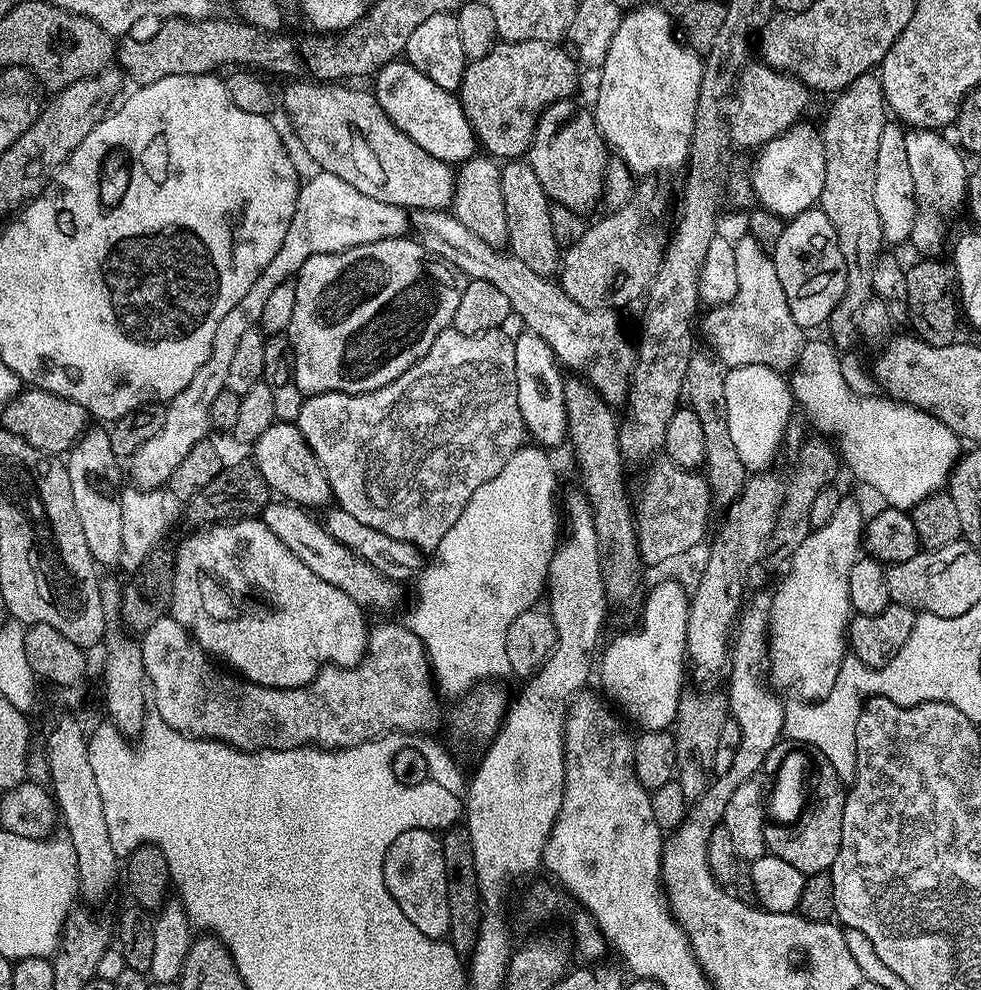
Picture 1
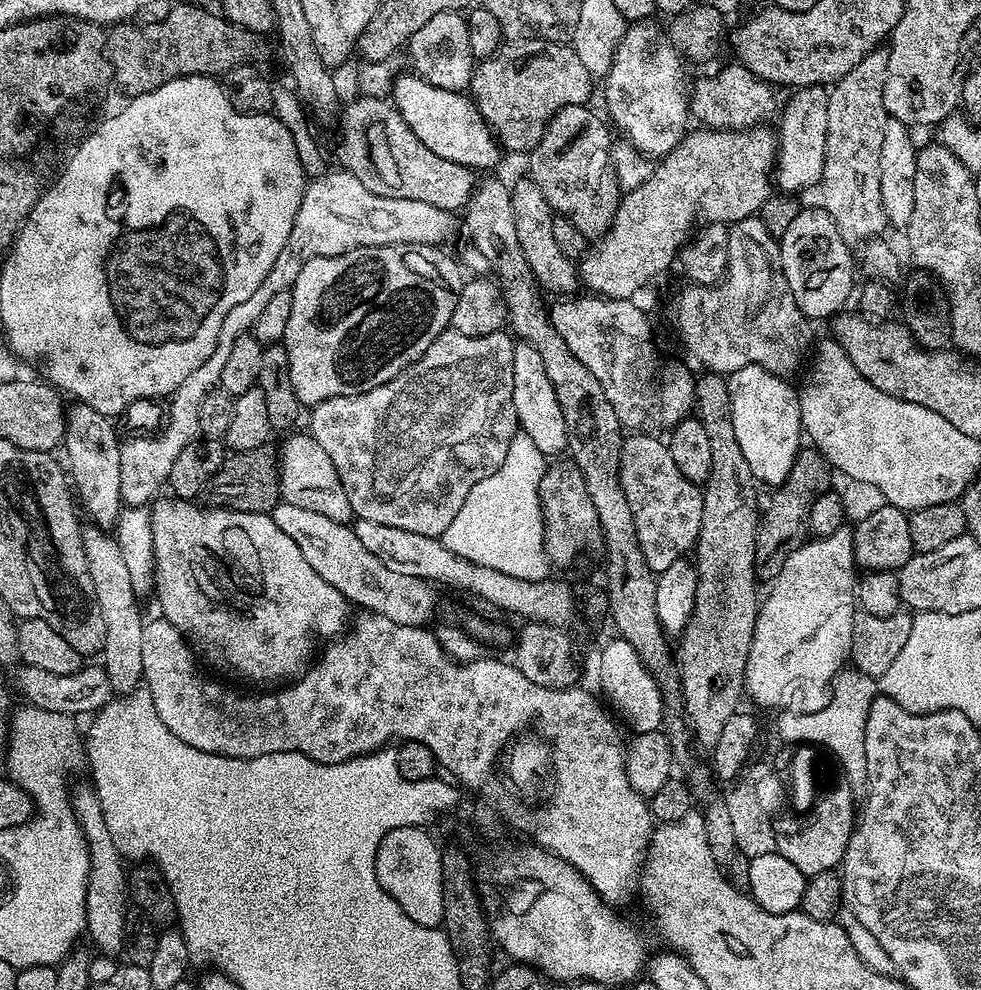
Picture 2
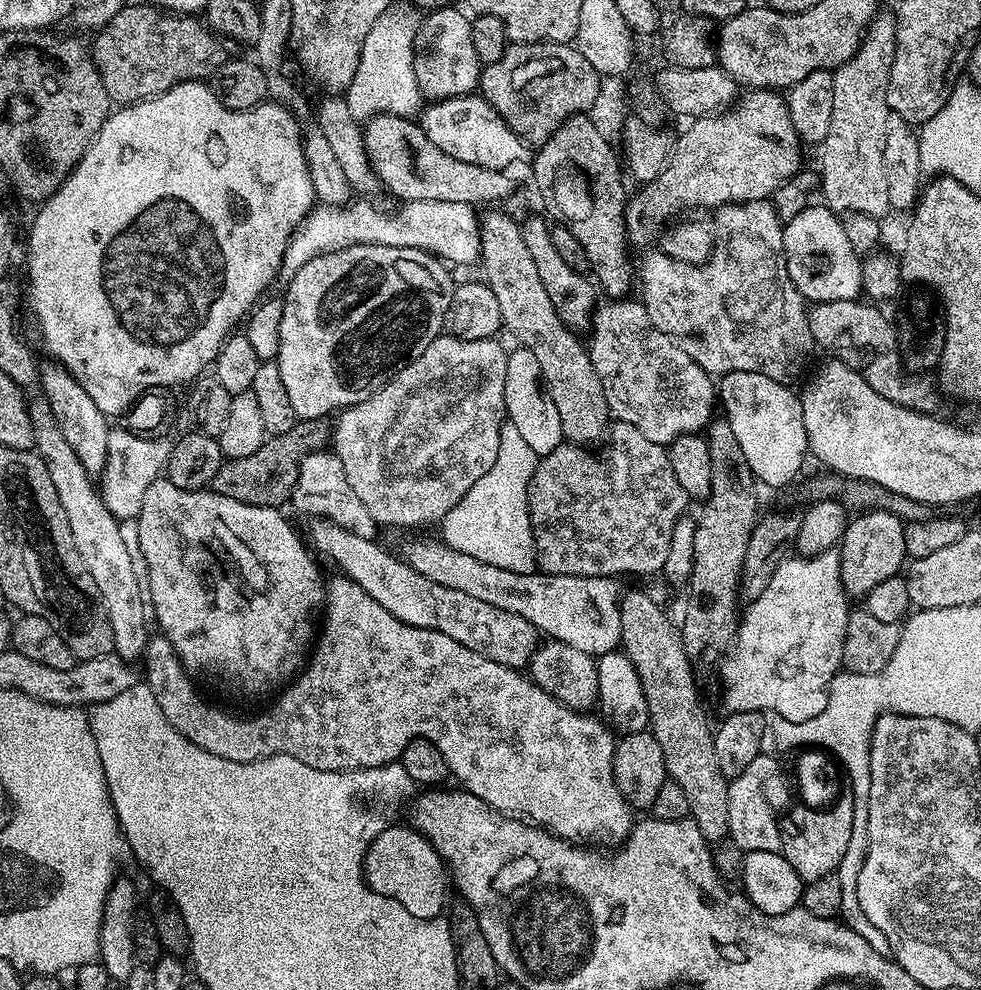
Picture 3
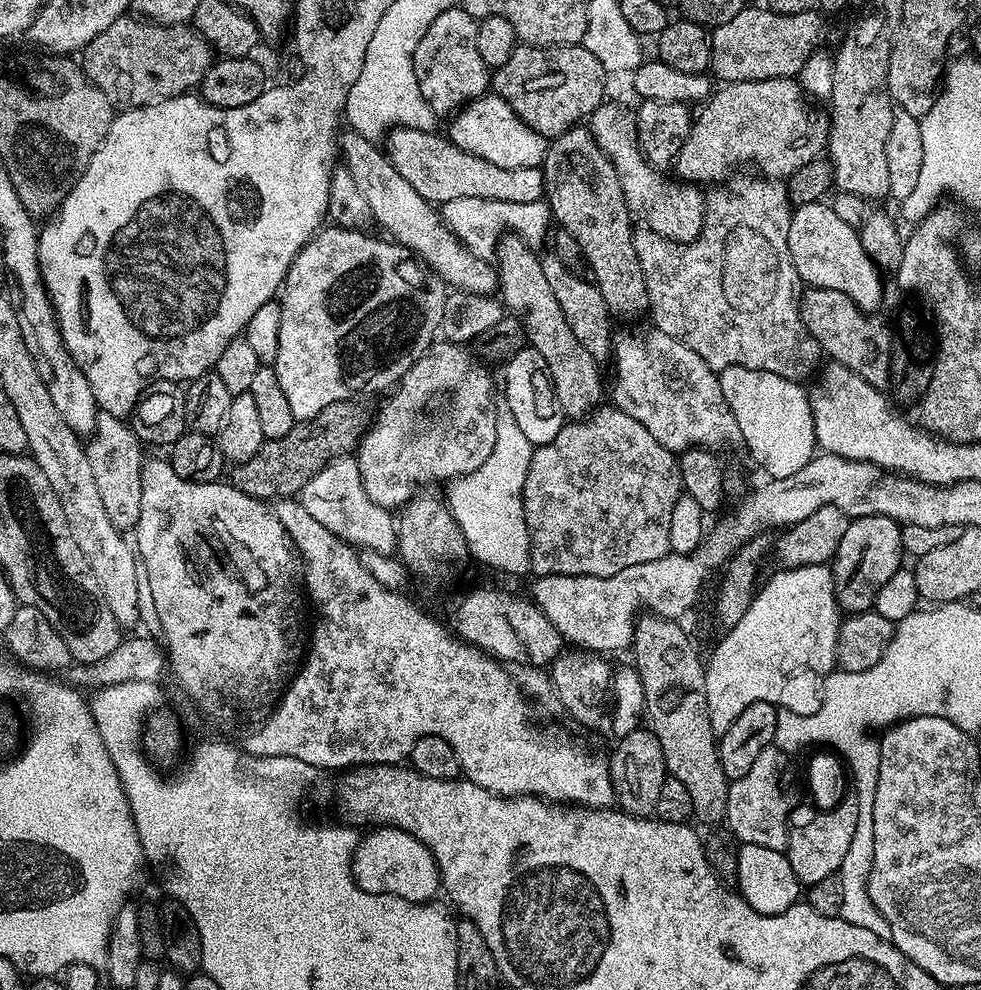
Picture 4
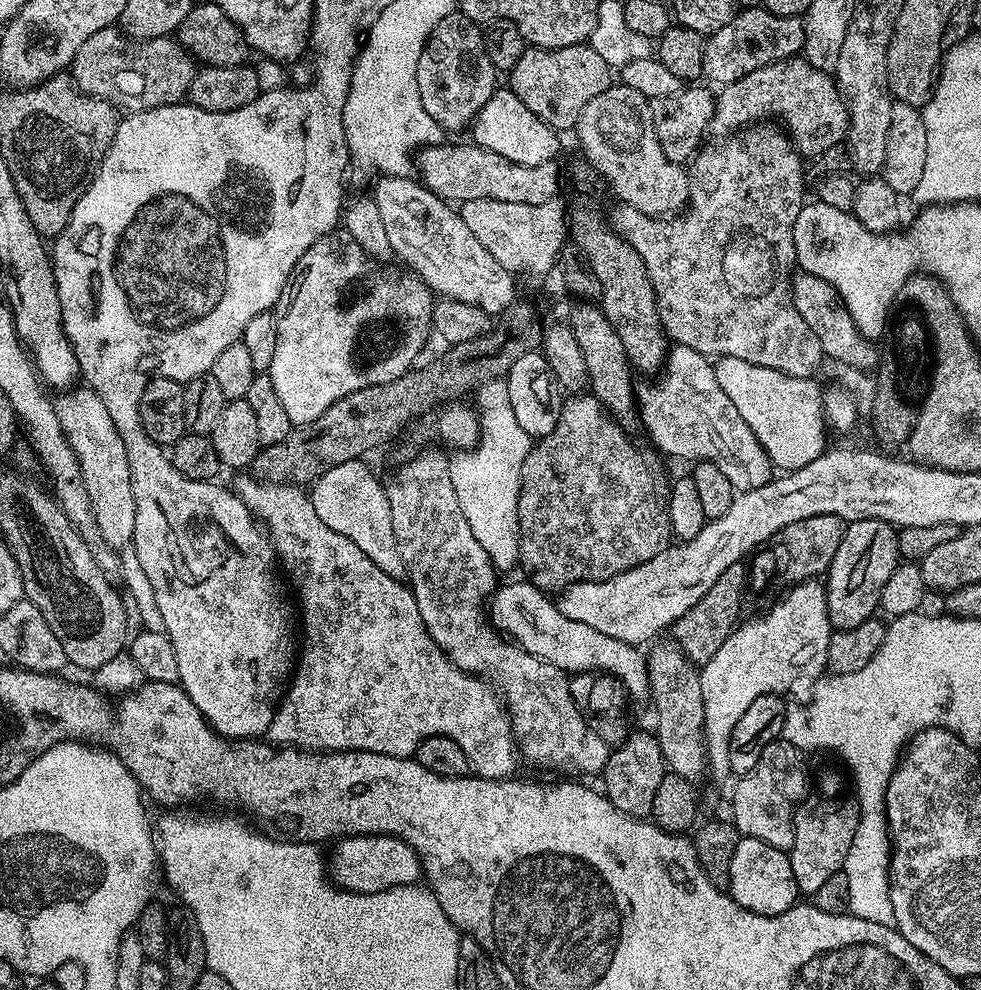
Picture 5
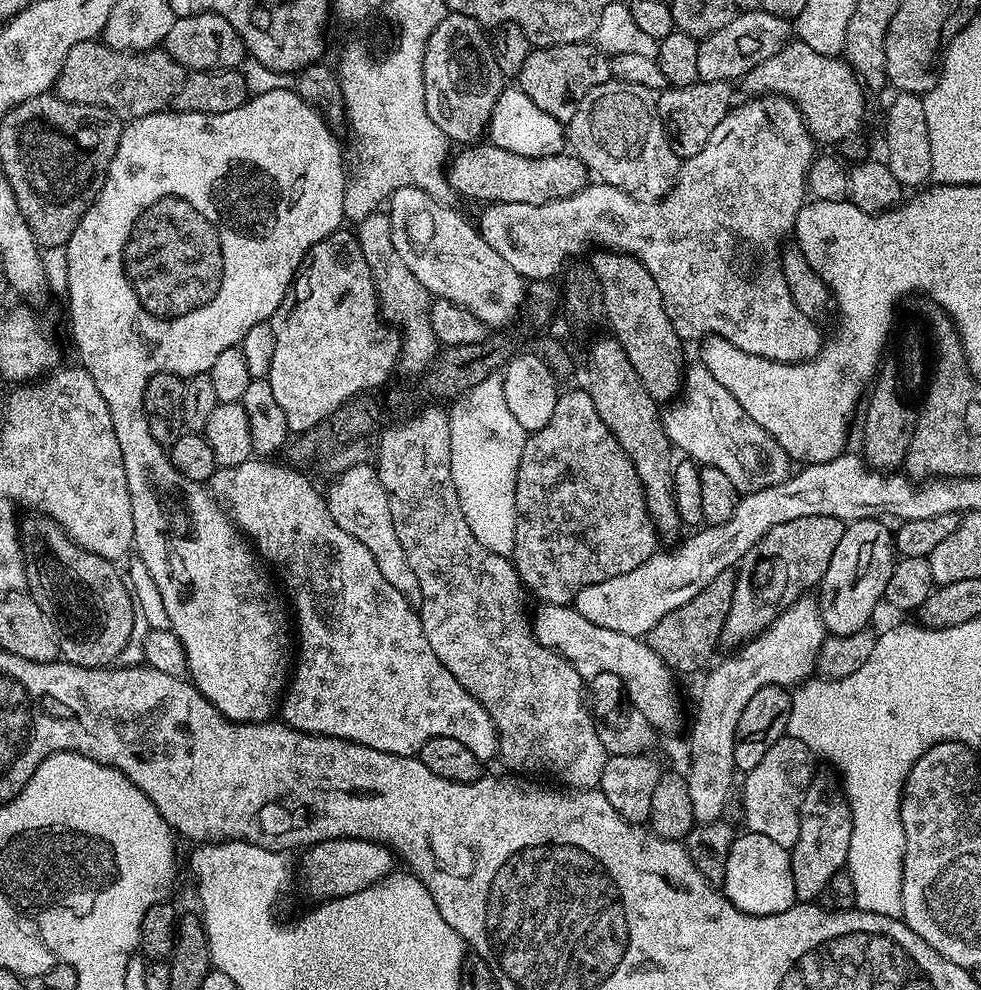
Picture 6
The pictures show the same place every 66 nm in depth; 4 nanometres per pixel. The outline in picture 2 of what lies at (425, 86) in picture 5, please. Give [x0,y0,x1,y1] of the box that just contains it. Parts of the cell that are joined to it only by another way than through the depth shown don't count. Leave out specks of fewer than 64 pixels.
[406,12,478,92]

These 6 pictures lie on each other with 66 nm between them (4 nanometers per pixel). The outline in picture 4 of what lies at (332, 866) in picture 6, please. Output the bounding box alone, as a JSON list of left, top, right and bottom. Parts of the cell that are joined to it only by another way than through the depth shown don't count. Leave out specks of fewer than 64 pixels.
[352,826,440,904]

